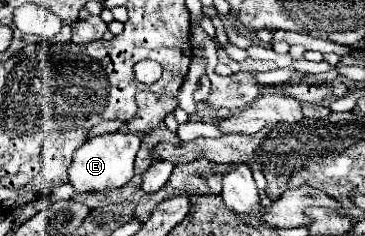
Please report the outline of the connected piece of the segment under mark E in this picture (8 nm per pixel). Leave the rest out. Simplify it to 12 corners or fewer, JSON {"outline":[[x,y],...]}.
{"outline":[[102,134],[74,152],[76,192],[126,186],[140,138]]}

